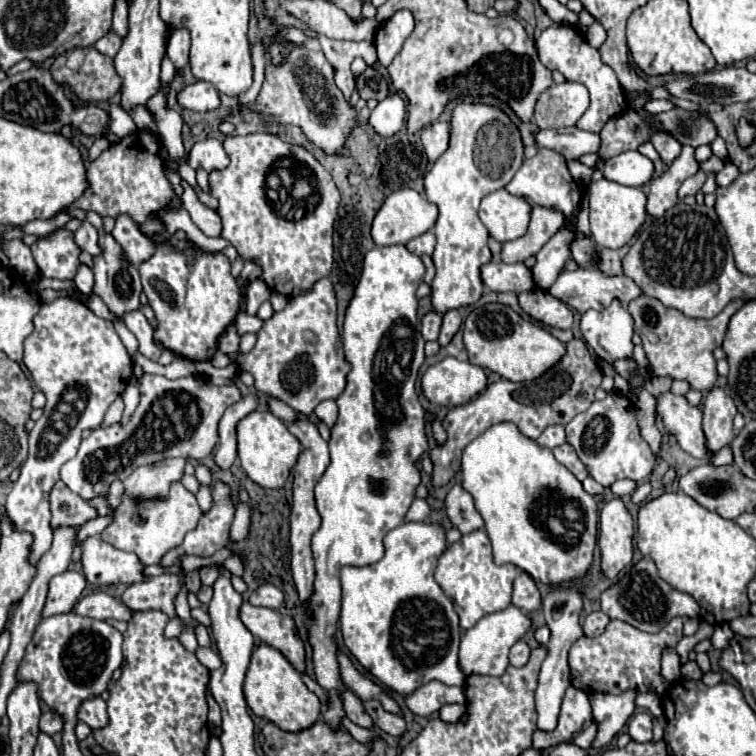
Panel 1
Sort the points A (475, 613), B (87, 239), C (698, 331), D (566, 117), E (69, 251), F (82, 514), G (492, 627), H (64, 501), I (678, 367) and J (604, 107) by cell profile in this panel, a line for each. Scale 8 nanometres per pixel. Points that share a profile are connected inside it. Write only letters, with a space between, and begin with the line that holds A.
A
B
C I
D
E
F H
G
J

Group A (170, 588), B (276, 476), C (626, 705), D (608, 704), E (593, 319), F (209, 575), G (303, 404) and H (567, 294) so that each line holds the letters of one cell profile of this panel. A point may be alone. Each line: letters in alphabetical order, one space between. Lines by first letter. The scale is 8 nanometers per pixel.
A
B
C D
E
F
G
H

